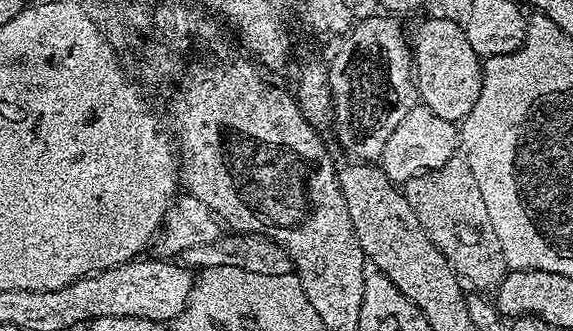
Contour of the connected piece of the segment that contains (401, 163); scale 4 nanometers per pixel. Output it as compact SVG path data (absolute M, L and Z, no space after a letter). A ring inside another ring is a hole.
M418 105L407 113L403 121L396 126L395 131L388 137L383 149L379 166L392 183L404 185L408 179L423 175L427 171L438 171L454 158L459 151L459 131L454 123L436 115L424 105ZM429 127L436 129L434 135L429 135Z

